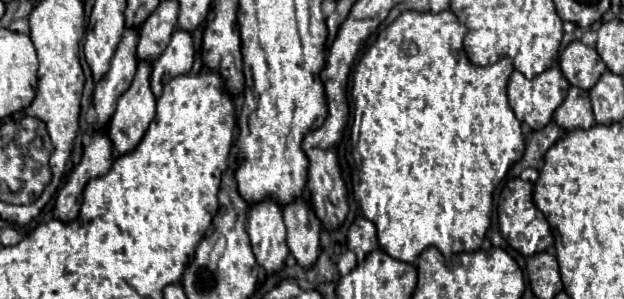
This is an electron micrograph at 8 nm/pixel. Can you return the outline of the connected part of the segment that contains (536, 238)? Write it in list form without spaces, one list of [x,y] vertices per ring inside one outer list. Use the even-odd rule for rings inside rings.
[[[520,178],[506,182],[506,186],[502,188],[502,194],[498,200],[498,224],[500,224],[500,232],[502,232],[504,240],[514,250],[518,250],[522,256],[546,252],[554,246],[554,236],[550,232],[550,226],[532,202],[532,184],[524,182]]]

